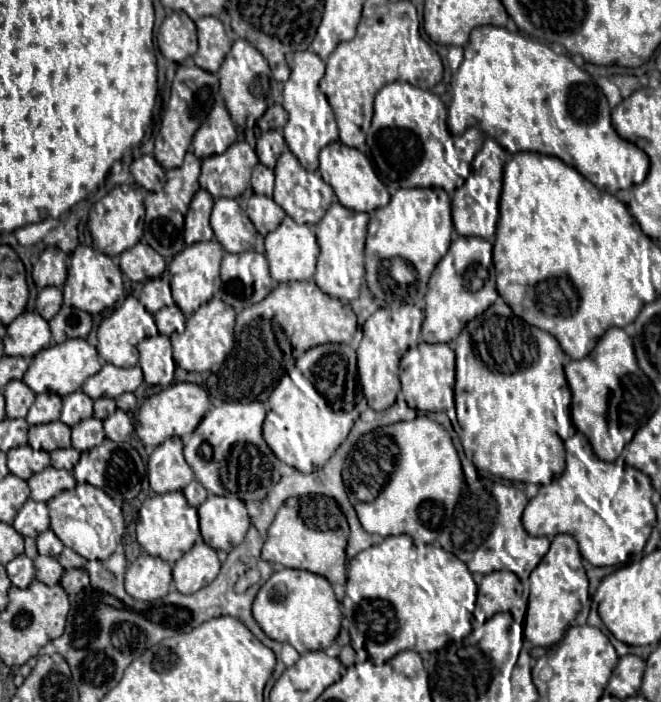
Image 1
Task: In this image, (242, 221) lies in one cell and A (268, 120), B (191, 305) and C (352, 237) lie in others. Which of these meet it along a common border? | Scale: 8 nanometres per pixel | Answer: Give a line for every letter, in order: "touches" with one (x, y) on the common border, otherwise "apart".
A: apart
B: touches (220, 243)
C: apart

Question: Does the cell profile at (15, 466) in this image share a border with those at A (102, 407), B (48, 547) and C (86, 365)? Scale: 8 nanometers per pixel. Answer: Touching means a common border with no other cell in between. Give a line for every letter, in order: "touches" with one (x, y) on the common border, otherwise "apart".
A: apart
B: apart
C: apart

